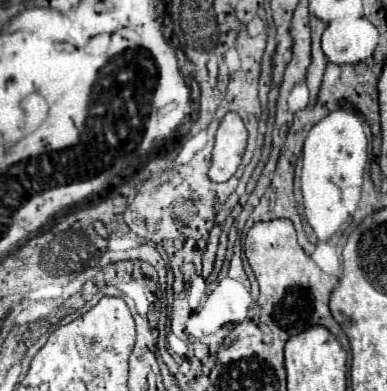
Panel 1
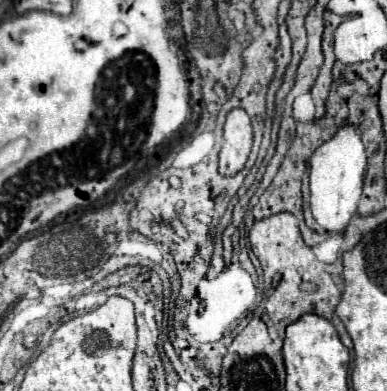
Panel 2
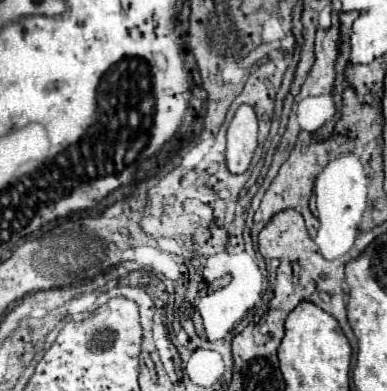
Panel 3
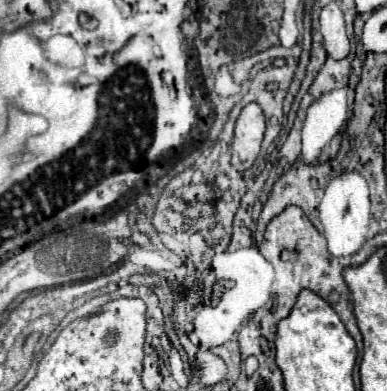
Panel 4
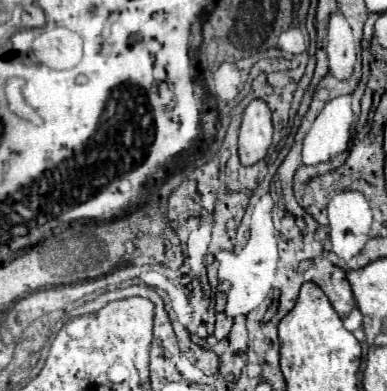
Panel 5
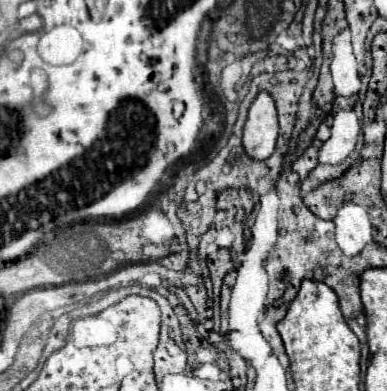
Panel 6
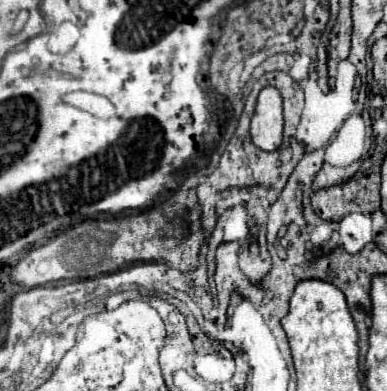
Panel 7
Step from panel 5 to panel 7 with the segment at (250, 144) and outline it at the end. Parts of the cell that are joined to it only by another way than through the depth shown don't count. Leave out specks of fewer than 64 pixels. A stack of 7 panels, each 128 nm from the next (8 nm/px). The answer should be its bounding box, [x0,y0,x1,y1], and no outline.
[250,86,282,152]

